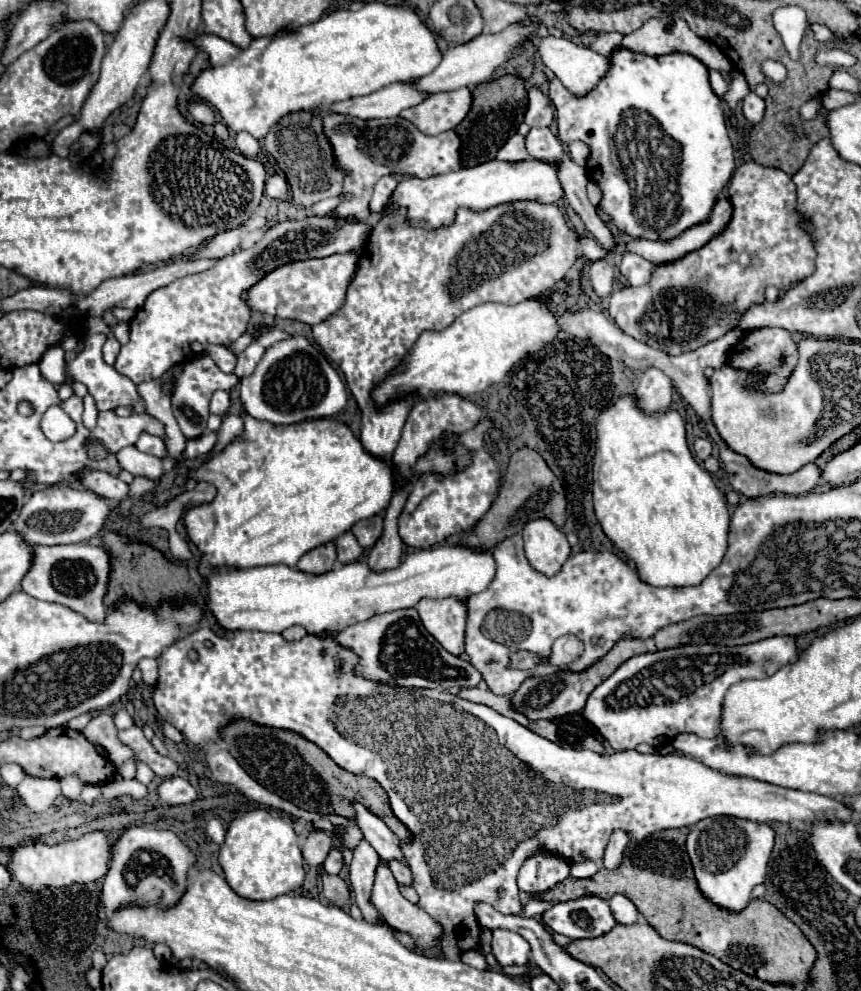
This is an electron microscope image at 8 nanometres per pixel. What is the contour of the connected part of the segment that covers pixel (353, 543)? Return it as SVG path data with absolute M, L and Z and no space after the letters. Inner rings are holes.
M346 532L346 534L338 536L334 540L334 544L336 544L336 552L338 552L338 562L342 562L342 564L356 562L364 552L352 532Z

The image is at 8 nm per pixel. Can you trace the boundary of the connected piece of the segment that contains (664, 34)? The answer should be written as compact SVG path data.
M650 18L642 28L638 28L636 32L624 36L622 40L622 48L628 48L632 52L642 52L648 56L662 56L662 54L672 54L672 52L686 52L694 58L698 58L700 62L704 62L710 70L718 70L722 74L728 74L732 70L730 60L720 52L720 48L716 44L710 44L708 40L702 40L700 36L696 36L690 26L686 24L686 20L682 18Z

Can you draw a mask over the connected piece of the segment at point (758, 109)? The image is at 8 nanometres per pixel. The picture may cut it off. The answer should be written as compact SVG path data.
M748 92L742 100L743 114L750 124L758 124L764 116L764 100L758 98L754 92Z

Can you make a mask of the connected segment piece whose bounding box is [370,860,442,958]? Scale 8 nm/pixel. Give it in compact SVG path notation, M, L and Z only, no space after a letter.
M382 860L380 866L376 868L376 880L374 880L374 888L370 894L370 904L376 906L376 910L384 916L384 922L392 928L410 932L416 940L418 940L418 948L426 954L426 956L438 956L438 948L434 948L436 938L442 934L442 928L438 928L438 922L430 916L426 916L426 912L422 912L422 908L418 908L416 904L410 904L400 892L398 892L398 884L388 868L388 864Z

